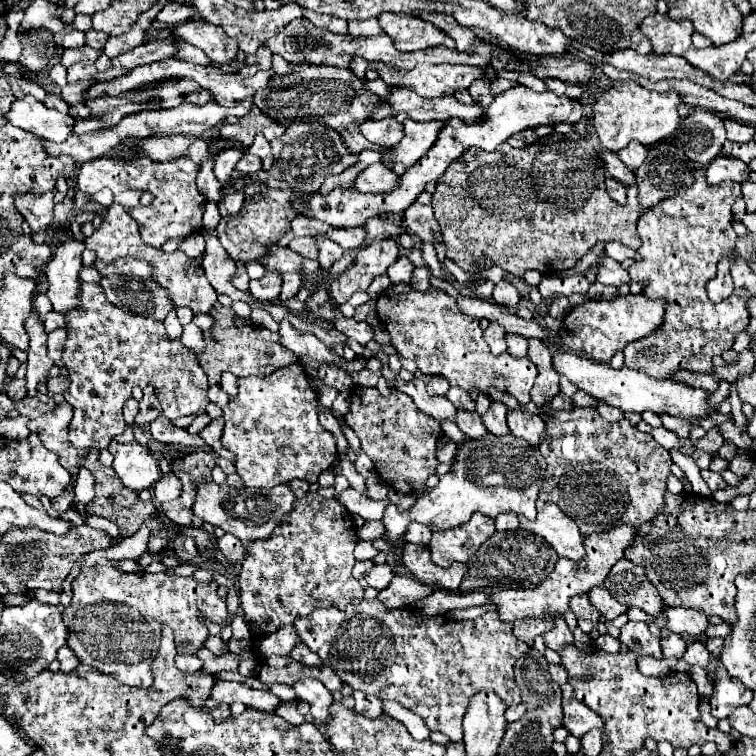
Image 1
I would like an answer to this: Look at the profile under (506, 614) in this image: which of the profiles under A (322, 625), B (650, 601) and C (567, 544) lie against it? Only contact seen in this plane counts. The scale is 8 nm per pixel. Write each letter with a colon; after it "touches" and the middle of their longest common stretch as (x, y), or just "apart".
A: touches (502, 620)
B: touches (611, 569)
C: touches (584, 553)

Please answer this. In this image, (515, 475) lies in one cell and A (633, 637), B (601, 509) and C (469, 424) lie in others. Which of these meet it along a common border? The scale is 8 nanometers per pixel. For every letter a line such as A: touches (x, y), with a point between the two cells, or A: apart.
A: apart
B: touches (545, 469)
C: touches (476, 438)

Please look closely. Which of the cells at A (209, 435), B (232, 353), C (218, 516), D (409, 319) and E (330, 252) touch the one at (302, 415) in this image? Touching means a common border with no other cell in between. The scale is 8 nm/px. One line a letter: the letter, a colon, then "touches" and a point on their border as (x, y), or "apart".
A: touches (224, 446)
B: touches (260, 376)
C: touches (267, 488)
D: apart
E: apart

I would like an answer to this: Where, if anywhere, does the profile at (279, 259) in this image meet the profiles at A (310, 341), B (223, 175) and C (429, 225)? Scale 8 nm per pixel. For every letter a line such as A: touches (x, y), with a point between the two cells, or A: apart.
A: apart
B: apart
C: apart

